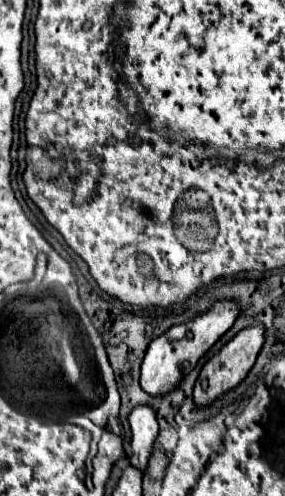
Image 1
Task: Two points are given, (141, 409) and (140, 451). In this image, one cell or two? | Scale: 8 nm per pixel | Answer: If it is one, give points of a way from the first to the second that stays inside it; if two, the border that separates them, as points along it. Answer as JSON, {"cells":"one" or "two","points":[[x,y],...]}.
{"cells":"one","points":[[144,430]]}

